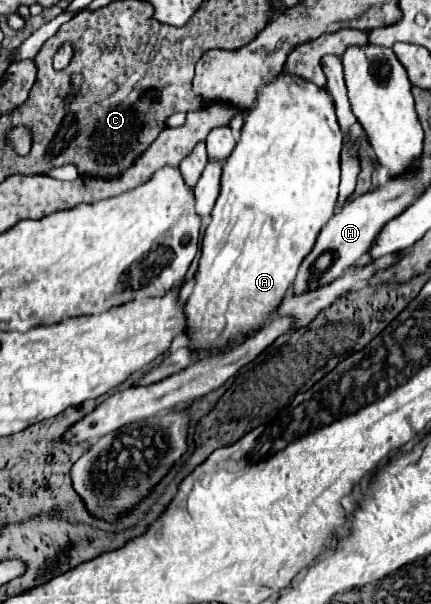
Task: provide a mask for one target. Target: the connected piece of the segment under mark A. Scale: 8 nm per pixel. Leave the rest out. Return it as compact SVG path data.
M277 76L275 82L269 82L267 86L263 86L259 98L255 100L255 104L245 112L245 124L239 136L239 142L233 150L233 154L227 158L227 162L223 164L223 176L221 176L221 194L215 202L215 208L211 212L211 222L205 228L203 234L203 242L201 242L201 258L199 258L199 268L195 274L195 286L193 286L193 294L189 296L189 300L185 302L185 320L187 320L187 338L189 338L189 350L195 350L193 354L197 356L215 356L219 352L225 352L227 346L233 346L237 342L237 338L245 338L245 334L253 336L255 332L259 332L269 320L273 320L275 310L279 308L287 288L291 286L291 282L295 280L297 268L301 264L301 260L311 252L321 228L327 224L327 220L333 216L335 210L335 202L337 202L337 192L339 192L339 154L341 154L341 144L343 144L343 134L339 130L337 118L335 118L335 106L327 94L327 90L317 90L317 86L311 86L311 82L305 80L297 80L291 76Z

